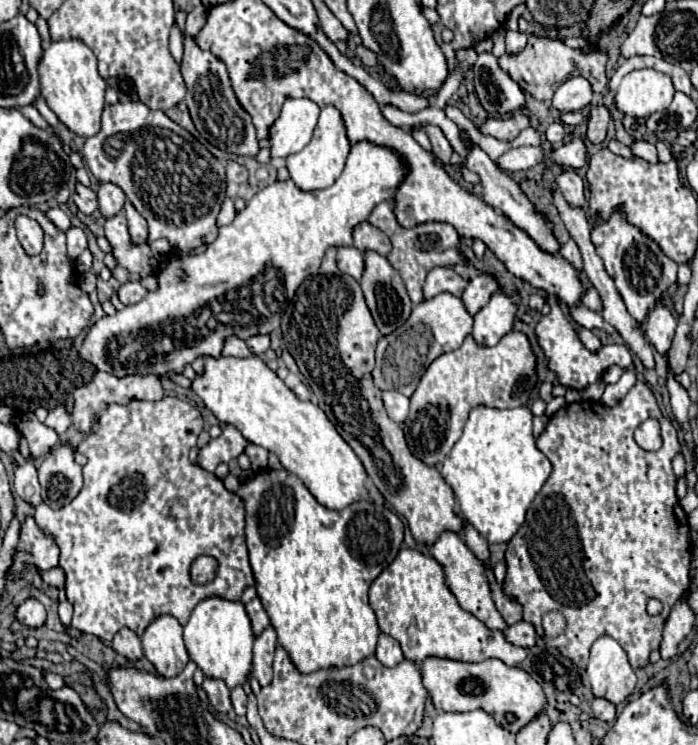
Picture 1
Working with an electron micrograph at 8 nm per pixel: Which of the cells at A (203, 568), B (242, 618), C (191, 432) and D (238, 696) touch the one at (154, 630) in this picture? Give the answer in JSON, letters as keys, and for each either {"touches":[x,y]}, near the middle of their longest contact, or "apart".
{"A":"apart","B":{"touches":[185,644]},"C":{"touches":[162,614]},"D":"apart"}

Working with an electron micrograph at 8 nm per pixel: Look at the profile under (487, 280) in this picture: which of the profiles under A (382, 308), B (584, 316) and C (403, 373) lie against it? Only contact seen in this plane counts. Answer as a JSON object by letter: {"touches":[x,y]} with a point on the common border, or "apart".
{"A":"apart","B":"apart","C":{"touches":[465,307]}}

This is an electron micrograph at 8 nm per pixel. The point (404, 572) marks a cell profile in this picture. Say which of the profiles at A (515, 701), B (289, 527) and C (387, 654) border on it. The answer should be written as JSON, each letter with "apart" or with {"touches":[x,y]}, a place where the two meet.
{"A":{"touches":[470,661]},"B":{"touches":[369,587]},"C":{"touches":[395,640]}}

